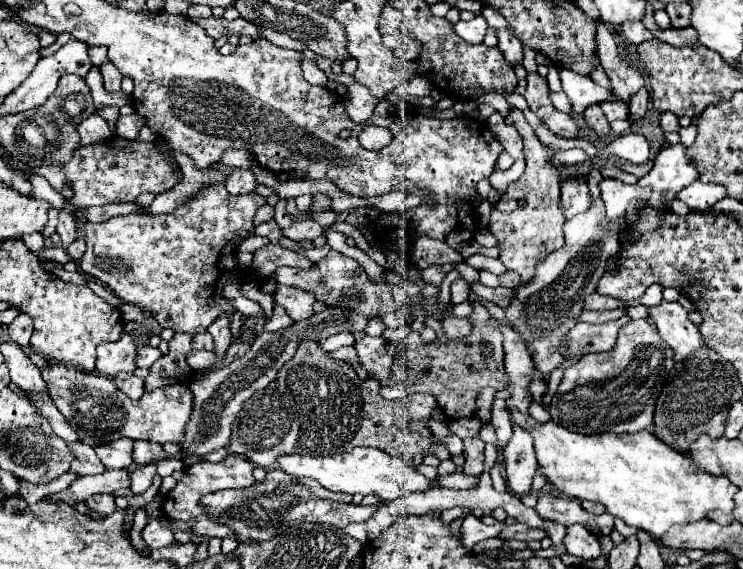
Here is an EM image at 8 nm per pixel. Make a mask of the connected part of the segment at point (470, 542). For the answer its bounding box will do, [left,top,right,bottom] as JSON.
[461,512,504,552]

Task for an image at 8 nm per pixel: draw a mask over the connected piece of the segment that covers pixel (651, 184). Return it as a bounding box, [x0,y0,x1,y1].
[638,144,698,214]

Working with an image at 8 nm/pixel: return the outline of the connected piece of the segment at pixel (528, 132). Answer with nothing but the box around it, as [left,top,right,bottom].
[488,110,566,284]

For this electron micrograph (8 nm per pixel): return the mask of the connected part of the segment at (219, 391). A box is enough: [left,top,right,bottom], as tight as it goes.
[178,308,368,456]

